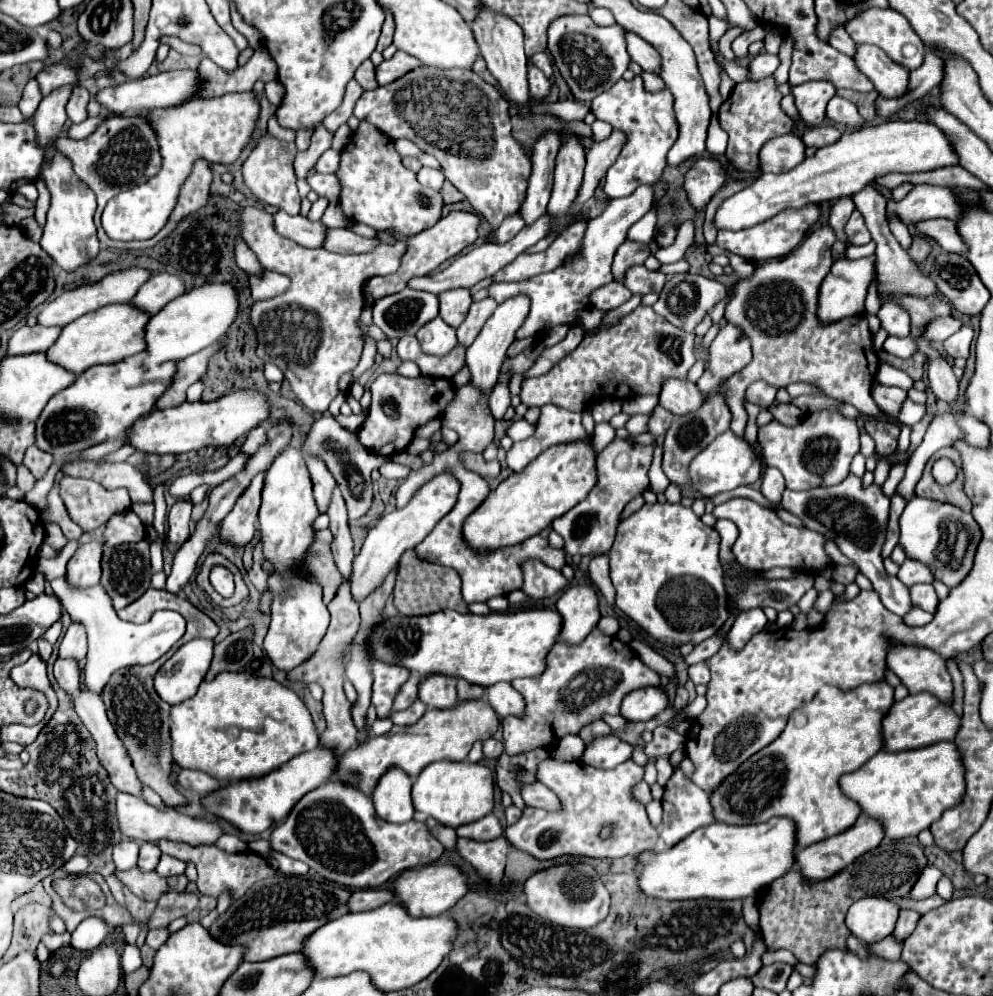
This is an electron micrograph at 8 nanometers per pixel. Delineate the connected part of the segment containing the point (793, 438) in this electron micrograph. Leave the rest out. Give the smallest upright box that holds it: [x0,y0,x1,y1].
[758,411,860,491]

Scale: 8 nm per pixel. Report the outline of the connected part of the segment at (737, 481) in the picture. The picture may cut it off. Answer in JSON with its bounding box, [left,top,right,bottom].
[690,429,762,497]

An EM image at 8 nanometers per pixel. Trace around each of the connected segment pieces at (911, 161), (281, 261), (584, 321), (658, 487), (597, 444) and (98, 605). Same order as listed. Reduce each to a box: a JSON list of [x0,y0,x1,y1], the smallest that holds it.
[[714,121,958,231],[240,207,404,413],[578,308,606,331],[650,445,670,495],[592,423,615,453],[50,577,186,693]]

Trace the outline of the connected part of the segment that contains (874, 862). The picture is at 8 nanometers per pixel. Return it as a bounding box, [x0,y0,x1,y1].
[758,839,928,965]

